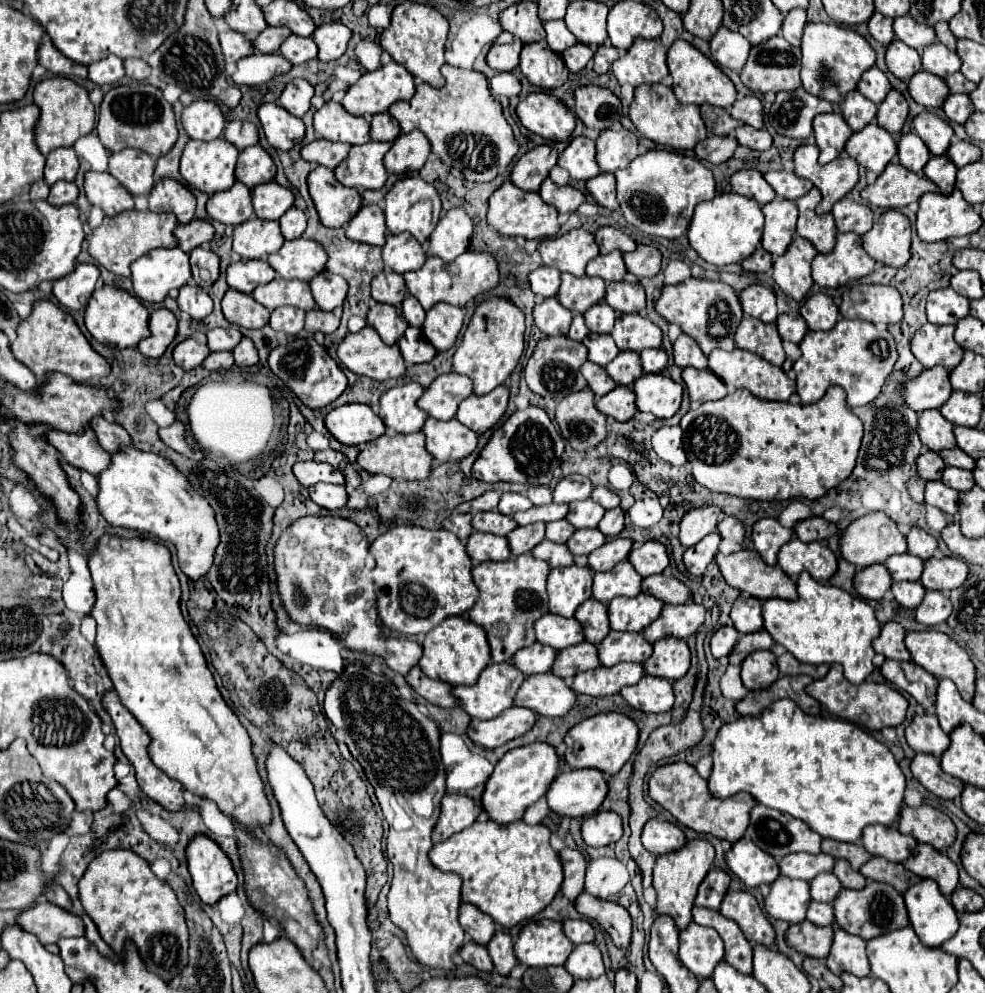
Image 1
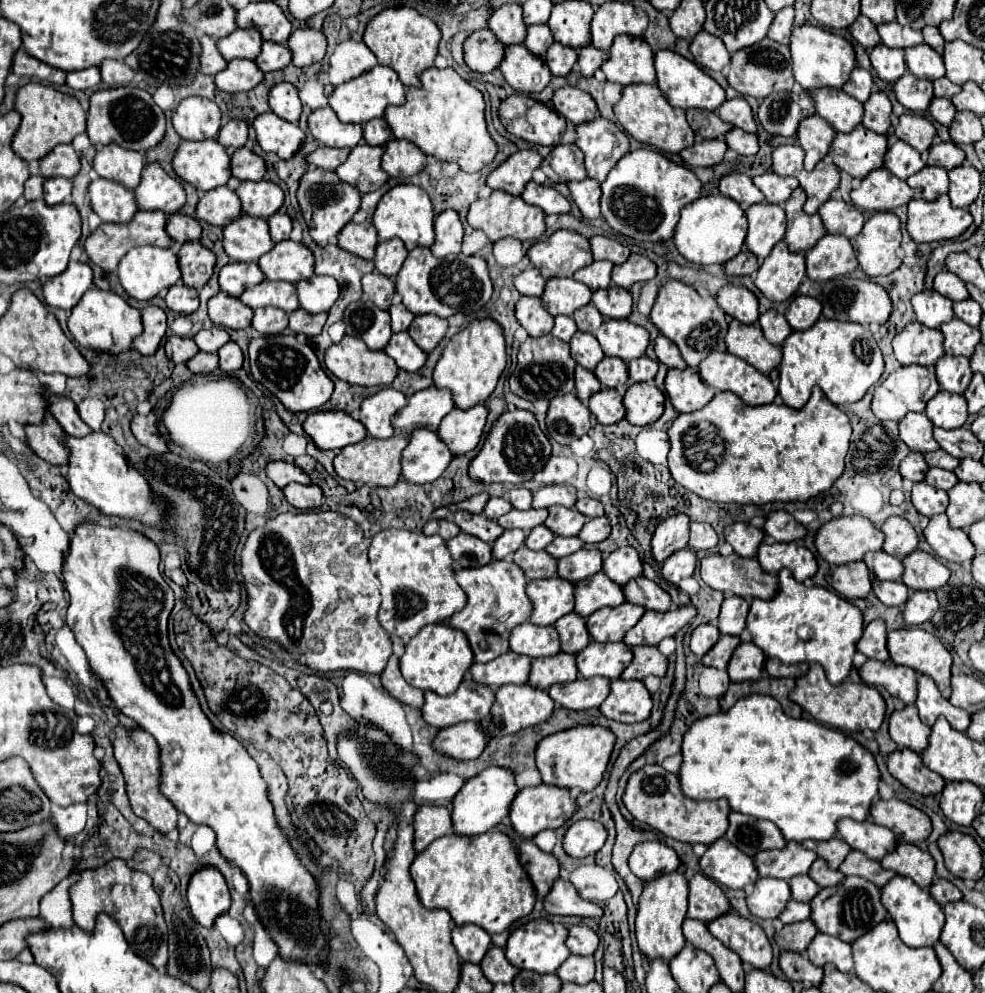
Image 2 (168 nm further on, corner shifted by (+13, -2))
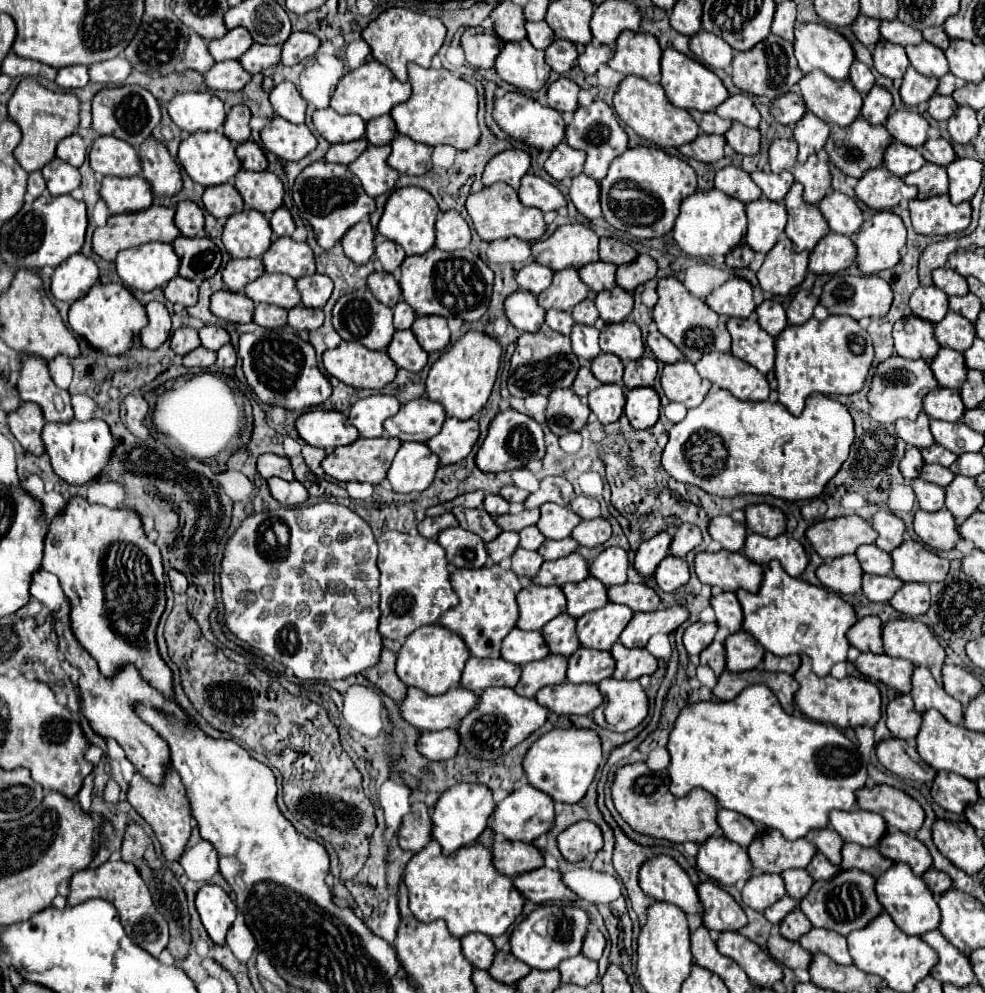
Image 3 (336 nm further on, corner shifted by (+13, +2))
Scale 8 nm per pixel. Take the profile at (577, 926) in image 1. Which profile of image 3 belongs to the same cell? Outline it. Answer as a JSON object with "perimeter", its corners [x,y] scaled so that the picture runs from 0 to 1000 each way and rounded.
{"perimeter":[[[606,936],[596,938],[596,942],[594,942],[594,946],[592,946],[592,956],[590,956],[590,960],[592,960],[594,964],[600,964],[600,966],[608,968],[608,964],[612,962],[612,956],[614,956],[614,944],[612,944],[612,940],[606,938]]]}

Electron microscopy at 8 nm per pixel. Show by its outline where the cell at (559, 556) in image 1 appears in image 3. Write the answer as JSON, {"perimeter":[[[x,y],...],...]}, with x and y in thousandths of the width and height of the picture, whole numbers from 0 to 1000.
{"perimeter":[[[527,551],[519,561],[519,573],[525,579],[543,581],[547,577],[547,573],[549,573],[549,567],[551,567],[551,561],[545,555],[535,555],[531,551]]]}

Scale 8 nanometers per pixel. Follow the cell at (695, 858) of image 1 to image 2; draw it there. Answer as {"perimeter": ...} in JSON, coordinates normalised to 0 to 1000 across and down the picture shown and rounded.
{"perimeter":[[[691,877],[667,883],[665,887],[655,891],[649,905],[649,919],[645,934],[647,934],[649,958],[657,968],[673,966],[679,970],[697,952],[691,938],[695,919],[697,919],[697,885]]]}

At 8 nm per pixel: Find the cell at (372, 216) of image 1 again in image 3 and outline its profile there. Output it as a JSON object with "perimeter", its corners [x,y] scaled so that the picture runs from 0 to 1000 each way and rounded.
{"perimeter":[[[364,223],[362,227],[358,227],[358,231],[354,231],[354,235],[350,235],[350,239],[346,241],[346,247],[350,251],[350,257],[360,263],[360,265],[373,265],[377,261],[377,257],[381,255],[381,247],[379,247],[379,239],[381,233],[377,229],[375,223]]]}

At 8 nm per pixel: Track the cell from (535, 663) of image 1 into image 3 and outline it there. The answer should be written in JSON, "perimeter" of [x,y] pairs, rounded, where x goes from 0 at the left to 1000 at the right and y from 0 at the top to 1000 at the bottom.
{"perimeter":[[[476,662],[468,682],[468,692],[482,698],[490,698],[494,692],[503,690],[523,692],[527,682],[529,672],[513,666],[511,662],[496,662],[496,664]]]}

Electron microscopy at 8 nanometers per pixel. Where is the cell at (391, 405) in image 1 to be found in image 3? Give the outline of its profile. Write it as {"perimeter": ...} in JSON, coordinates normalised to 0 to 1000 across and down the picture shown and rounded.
{"perimeter":[[[377,398],[364,402],[356,414],[354,424],[364,432],[369,440],[387,440],[391,436],[389,426],[405,414],[405,404],[399,398]]]}

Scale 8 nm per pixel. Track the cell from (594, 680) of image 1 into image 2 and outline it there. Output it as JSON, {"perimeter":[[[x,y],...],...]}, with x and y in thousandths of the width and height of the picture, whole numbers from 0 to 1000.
{"perimeter":[[[586,682],[580,688],[568,688],[557,692],[557,702],[574,714],[592,716],[608,712],[618,700],[618,686],[614,682],[592,684]]]}

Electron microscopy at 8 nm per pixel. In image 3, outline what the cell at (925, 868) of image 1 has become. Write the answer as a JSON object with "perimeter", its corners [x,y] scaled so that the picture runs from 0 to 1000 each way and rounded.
{"perimeter":[[[909,837],[907,841],[901,839],[894,845],[892,857],[896,863],[905,865],[907,869],[921,869],[925,877],[933,883],[947,871],[947,863],[943,855],[939,855],[939,851],[935,851],[935,847],[931,847],[929,843],[915,837]]]}

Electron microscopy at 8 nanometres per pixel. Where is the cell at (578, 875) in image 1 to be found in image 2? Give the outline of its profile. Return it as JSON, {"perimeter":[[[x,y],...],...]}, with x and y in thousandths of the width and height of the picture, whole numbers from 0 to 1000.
{"perimeter":[[[531,847],[525,857],[533,879],[541,887],[545,903],[551,905],[553,899],[557,899],[561,887],[568,883],[568,867],[563,861],[549,857],[541,847]]]}

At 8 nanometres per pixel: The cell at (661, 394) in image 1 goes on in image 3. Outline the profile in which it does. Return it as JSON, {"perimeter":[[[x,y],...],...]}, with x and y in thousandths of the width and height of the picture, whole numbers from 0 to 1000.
{"perimeter":[[[645,390],[637,394],[635,418],[645,432],[657,432],[669,422],[669,398],[663,390]]]}

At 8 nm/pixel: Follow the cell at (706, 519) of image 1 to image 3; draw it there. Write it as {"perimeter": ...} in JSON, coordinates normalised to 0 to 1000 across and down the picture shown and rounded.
{"perimeter":[[[677,535],[667,537],[659,545],[653,545],[649,549],[649,553],[647,553],[647,559],[645,559],[645,573],[651,579],[663,579],[665,573],[667,573],[667,569],[679,557],[681,545],[683,545],[683,541]]]}

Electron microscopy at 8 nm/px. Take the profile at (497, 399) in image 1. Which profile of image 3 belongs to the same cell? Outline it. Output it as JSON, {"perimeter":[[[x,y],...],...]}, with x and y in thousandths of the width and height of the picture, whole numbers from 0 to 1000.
{"perimeter":[[[454,420],[450,432],[440,442],[436,442],[434,448],[440,456],[444,456],[448,468],[456,468],[472,462],[478,456],[484,442],[486,442],[484,422],[478,420],[468,424],[468,422]]]}

